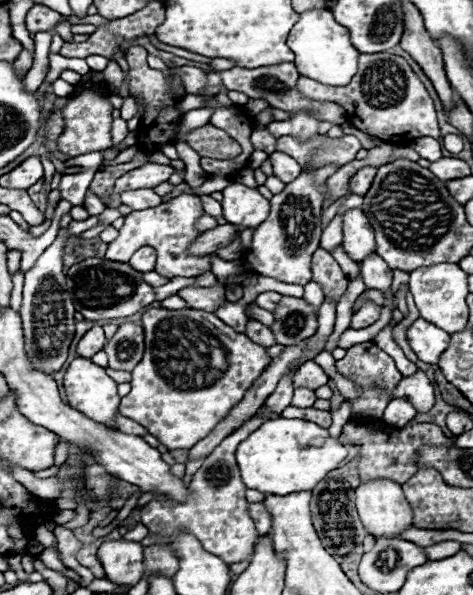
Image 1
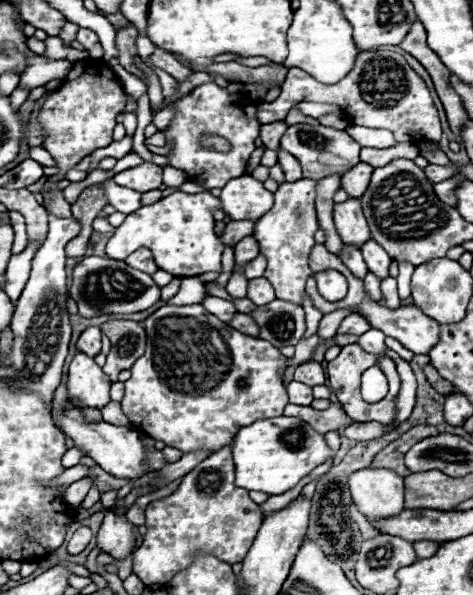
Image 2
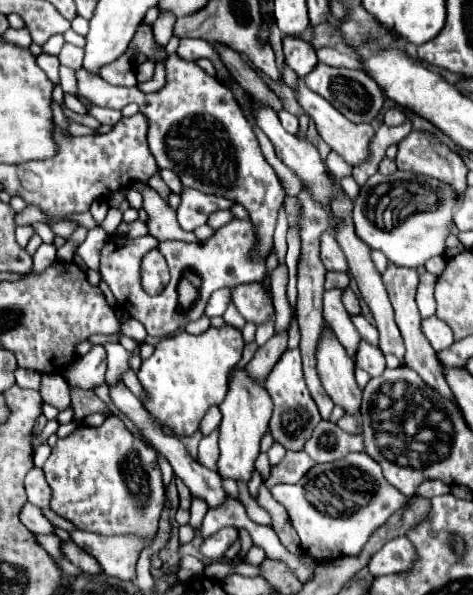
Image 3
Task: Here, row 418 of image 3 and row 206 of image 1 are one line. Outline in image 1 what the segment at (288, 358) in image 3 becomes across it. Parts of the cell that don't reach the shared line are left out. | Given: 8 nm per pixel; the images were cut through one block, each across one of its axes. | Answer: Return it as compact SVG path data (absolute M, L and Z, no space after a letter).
M324 166L318 168L314 176L298 176L294 182L286 184L286 188L270 200L270 216L254 228L254 238L250 242L244 260L252 264L252 268L286 284L308 284L312 280L312 260L310 256L318 248L320 242L320 216L322 216L322 200L316 190L318 182L324 182L332 176L340 166Z

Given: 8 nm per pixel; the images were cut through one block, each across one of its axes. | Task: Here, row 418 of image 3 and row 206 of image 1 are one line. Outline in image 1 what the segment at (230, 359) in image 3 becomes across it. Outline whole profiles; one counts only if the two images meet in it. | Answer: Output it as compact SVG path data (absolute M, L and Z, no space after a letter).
M182 194L172 198L170 202L162 202L160 206L154 208L146 208L146 210L134 210L126 216L126 222L120 230L120 236L108 244L106 250L106 258L114 260L114 262L130 262L130 256L142 248L142 246L152 246L158 252L158 262L156 262L156 272L168 280L172 278L194 278L200 276L202 272L210 270L210 256L198 258L198 256L190 256L186 254L186 248L190 246L190 242L200 234L194 230L196 220L204 214L202 210L202 202L198 196L192 194Z

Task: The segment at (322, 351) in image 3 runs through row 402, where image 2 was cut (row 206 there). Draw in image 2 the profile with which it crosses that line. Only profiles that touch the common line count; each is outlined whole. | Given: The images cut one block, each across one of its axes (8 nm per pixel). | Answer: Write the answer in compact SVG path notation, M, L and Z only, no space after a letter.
M348 198L342 204L334 206L334 222L336 230L344 244L352 244L356 248L362 248L366 240L370 240L370 228L362 214L360 200Z

